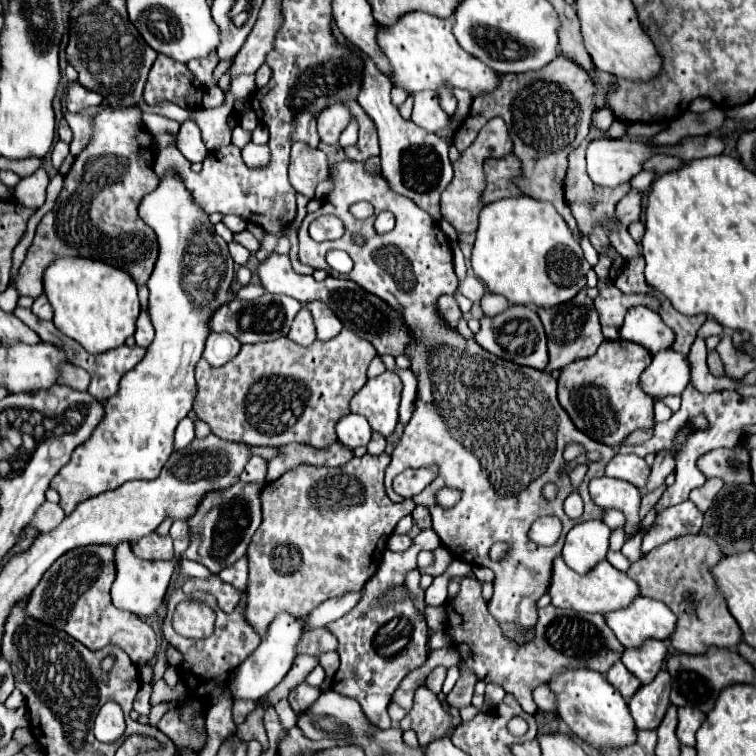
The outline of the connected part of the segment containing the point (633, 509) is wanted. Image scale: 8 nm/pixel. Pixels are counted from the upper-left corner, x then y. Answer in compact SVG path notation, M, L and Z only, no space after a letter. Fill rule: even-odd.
M608 476L594 478L590 482L590 496L600 508L616 508L626 516L628 522L628 534L634 534L638 530L638 506L640 506L640 492L636 486L614 480Z

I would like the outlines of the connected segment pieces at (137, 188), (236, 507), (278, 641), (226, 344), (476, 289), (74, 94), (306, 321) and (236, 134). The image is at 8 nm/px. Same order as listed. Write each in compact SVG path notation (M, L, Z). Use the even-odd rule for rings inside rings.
M138 106L122 108L122 110L106 108L94 118L94 136L88 142L88 146L82 150L82 154L74 160L70 172L66 174L64 188L56 200L56 206L40 220L34 240L28 248L26 260L22 262L14 278L14 286L20 296L38 298L42 294L44 270L56 258L64 258L64 256L108 262L114 268L124 268L132 276L138 288L146 284L156 264L158 244L156 244L156 234L152 232L152 228L148 228L148 224L140 220L138 204L148 192L156 190L160 180L152 170L152 160L156 158L156 152L158 152L154 136L148 130L144 130L140 124L142 124L142 112Z
M238 482L226 490L208 492L208 500L202 500L196 514L188 520L192 532L196 532L192 544L186 550L186 558L204 564L212 574L218 574L222 568L232 566L246 554L252 534L262 522L260 512L260 490L264 484L244 484Z
M280 612L276 620L272 620L272 624L268 626L268 632L256 648L256 652L252 652L234 672L234 696L246 700L260 700L262 696L266 696L292 668L292 662L296 658L296 646L302 636L304 620L292 616L290 612Z
M210 332L208 340L206 340L206 348L202 352L202 358L210 366L218 368L218 366L224 366L226 362L230 362L238 354L240 346L242 344L228 332L220 332L220 334Z
M468 274L466 280L462 280L458 288L460 288L460 292L462 292L466 298L470 298L472 302L480 302L482 296L486 294L482 282L480 282L476 276L472 276L472 274Z
M78 82L68 86L68 92L66 92L66 108L68 108L72 114L76 114L76 112L80 112L80 110L84 110L84 108L90 108L90 106L98 106L98 104L102 104L100 94L86 90L86 88L80 86Z
M304 306L294 322L292 322L292 328L288 332L288 338L300 346L310 346L314 340L316 340L316 330L314 330L314 322L312 322L312 316L308 312L308 308Z
M237 125L232 130L231 143L237 146L239 149L242 149L246 145L246 142L250 142L250 134L248 134L248 132L244 132L242 127Z

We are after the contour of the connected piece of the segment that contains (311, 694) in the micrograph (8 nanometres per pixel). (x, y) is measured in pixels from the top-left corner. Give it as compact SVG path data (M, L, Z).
M302 682L300 686L296 686L292 690L292 694L288 696L288 702L290 702L292 710L296 714L300 714L300 712L304 712L304 708L310 708L316 702L316 696L320 696L320 690L308 686L306 682Z

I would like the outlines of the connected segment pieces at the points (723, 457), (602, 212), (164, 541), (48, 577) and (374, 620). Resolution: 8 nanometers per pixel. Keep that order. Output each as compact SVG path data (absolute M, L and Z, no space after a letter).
M720 448L704 454L698 460L698 468L706 478L720 478L726 484L750 484L750 454L746 448Z
M590 128L590 134L586 136L586 140L570 154L570 166L568 166L568 174L566 174L566 186L564 186L566 200L568 200L570 208L572 208L572 214L574 214L576 222L578 222L578 228L580 228L580 232L582 232L584 236L588 236L588 228L592 228L592 224L596 224L596 220L610 220L610 218L612 218L612 212L614 212L614 208L616 208L616 204L618 204L618 200L624 198L624 196L628 194L628 190L630 190L630 184L620 186L618 190L600 188L600 186L592 184L592 180L588 178L588 174L586 174L586 158L584 158L586 146L588 146L592 140L602 140L602 138L606 138L606 134L604 134L602 130Z
M156 532L140 538L138 544L132 546L134 554L144 560L172 560L172 538L170 536L158 536Z
M84 546L66 552L56 560L26 602L28 616L54 624L66 634L82 642L90 650L100 650L106 644L120 646L136 666L148 664L156 654L154 630L132 612L116 608L110 600L110 586L116 578L112 546Z
M422 530L414 538L414 546L404 552L386 552L378 572L366 584L366 592L362 602L358 602L356 610L348 612L340 620L328 624L328 630L338 638L338 656L340 668L334 674L334 692L354 698L360 702L366 718L380 726L388 728L388 704L394 690L400 682L416 668L420 668L426 660L426 642L428 642L428 626L424 616L414 608L412 602L388 604L388 608L376 608L372 600L384 592L384 588L392 588L392 584L404 584L406 574L416 568L416 556L420 550L436 550L440 546L440 538L434 530Z

